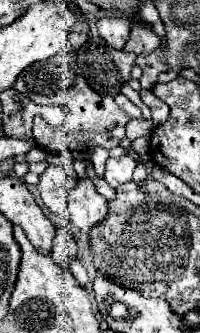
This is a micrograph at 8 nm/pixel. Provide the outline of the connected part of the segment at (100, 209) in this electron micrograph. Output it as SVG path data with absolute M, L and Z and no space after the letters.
M78 177L76 187L68 195L68 211L72 217L72 225L88 233L92 225L106 219L108 205L88 177Z

